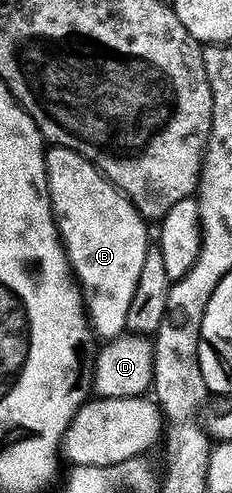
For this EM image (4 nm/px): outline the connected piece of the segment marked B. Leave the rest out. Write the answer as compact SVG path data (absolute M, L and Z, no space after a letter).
M52 145L44 154L48 190L52 199L52 213L56 216L56 229L64 250L72 264L73 274L78 278L81 296L84 298L86 312L91 325L101 339L119 337L126 329L126 311L130 299L134 299L134 287L138 287L138 274L142 272L142 259L146 259L150 242L145 218L132 206L132 202L111 185L87 157L69 149L67 145Z

